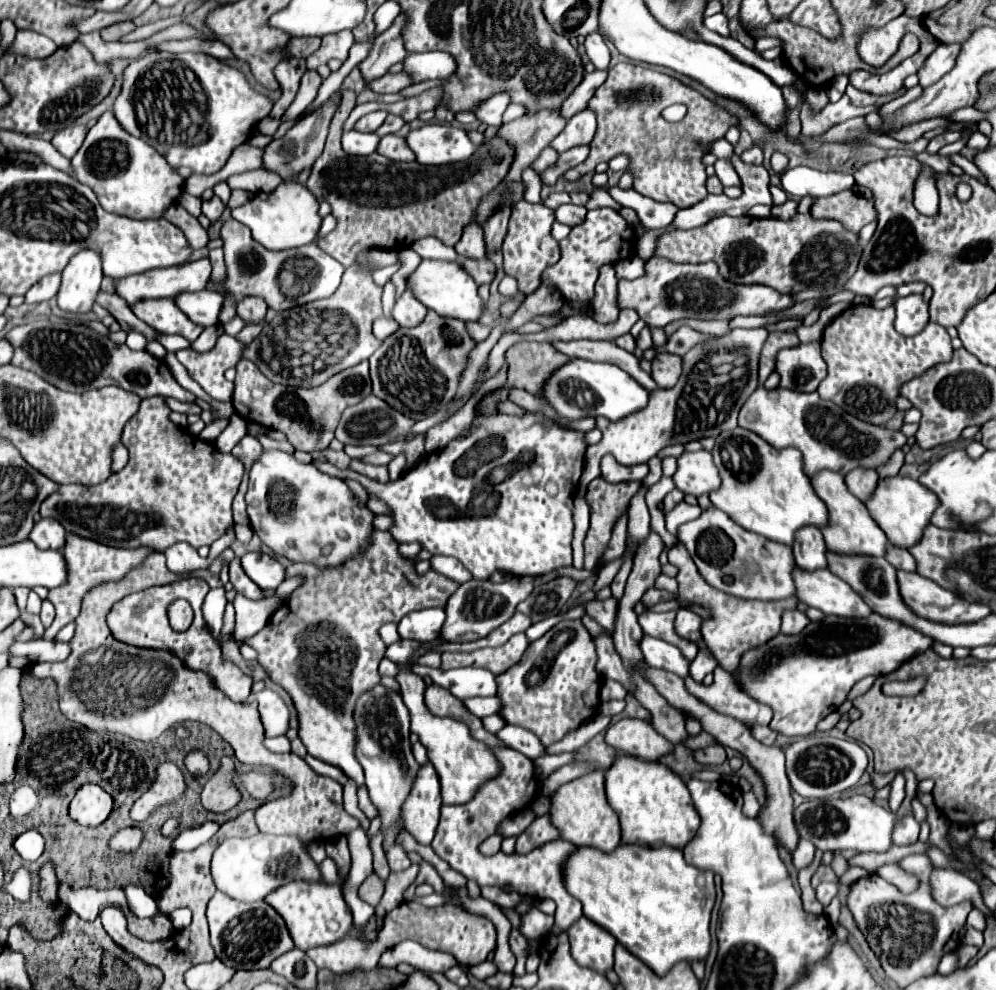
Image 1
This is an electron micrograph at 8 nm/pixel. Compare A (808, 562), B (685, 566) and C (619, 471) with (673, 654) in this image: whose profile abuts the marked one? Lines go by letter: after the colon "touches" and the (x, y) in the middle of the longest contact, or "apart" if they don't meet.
A: apart
B: apart
C: apart

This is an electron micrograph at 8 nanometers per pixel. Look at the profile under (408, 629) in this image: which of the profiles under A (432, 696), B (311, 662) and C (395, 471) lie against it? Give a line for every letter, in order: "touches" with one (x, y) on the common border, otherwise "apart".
A: apart
B: touches (420, 609)
C: apart

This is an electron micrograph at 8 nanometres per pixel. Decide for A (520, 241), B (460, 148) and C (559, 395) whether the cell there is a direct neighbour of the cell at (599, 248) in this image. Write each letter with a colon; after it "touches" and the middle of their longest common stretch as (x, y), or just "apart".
A: touches (553, 264)
B: apart
C: apart

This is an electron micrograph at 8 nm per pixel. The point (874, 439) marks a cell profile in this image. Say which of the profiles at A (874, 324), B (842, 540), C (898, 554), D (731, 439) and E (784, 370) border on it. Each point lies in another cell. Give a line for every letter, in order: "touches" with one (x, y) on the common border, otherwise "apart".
A: touches (848, 411)
B: touches (829, 470)
C: apart
D: touches (778, 448)
E: touches (797, 390)

